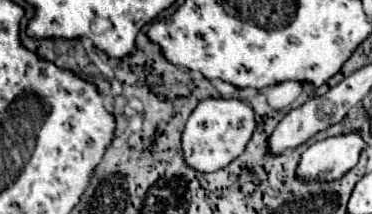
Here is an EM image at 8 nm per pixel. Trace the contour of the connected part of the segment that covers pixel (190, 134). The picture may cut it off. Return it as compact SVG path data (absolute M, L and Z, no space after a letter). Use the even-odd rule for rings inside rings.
M224 98L202 100L190 114L182 134L182 150L188 166L200 172L214 172L228 166L234 158L244 152L254 132L254 124L254 110L248 106L248 102Z

